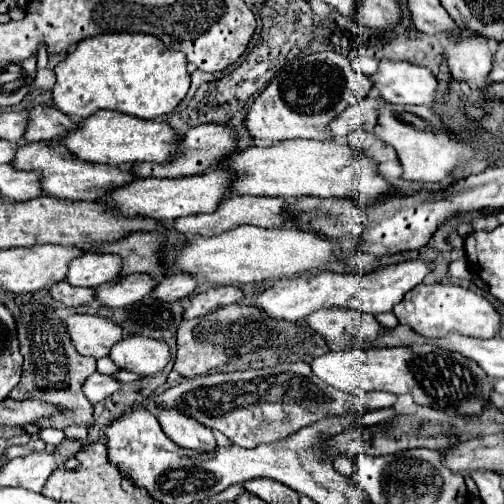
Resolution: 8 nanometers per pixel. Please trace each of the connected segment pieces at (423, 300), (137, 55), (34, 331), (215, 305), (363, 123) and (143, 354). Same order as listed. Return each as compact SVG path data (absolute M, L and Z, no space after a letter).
M418 284L404 296L400 304L394 306L394 314L400 324L412 326L426 338L440 338L450 332L472 338L494 338L500 332L500 314L486 300L486 296L456 284Z
M98 34L82 40L58 66L54 106L72 116L88 118L98 110L120 110L136 118L160 118L170 114L190 88L186 54L164 46L152 34Z
M24 304L20 316L16 318L16 330L20 340L20 352L24 356L24 372L20 384L10 392L14 400L44 400L50 404L60 404L68 408L64 416L52 416L52 420L42 420L40 428L66 428L70 424L92 426L92 404L82 392L86 378L96 370L96 360L76 352L72 338L68 336L62 318L54 316L52 306L44 304Z
M218 286L218 288L210 288L198 296L194 296L190 300L190 306L184 310L184 318L198 318L198 316L206 316L222 306L228 304L236 304L244 298L244 292L236 286Z
M362 98L358 104L344 110L336 120L332 120L330 130L334 140L344 140L354 130L372 132L378 120L378 112L386 102L382 98Z
M128 336L112 348L110 358L122 370L148 376L160 372L170 362L172 354L164 340L152 340L146 336Z

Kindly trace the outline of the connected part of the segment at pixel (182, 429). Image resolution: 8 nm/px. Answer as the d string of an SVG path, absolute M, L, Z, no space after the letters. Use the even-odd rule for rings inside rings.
M156 410L156 418L164 430L164 434L176 442L182 448L196 450L196 452L214 452L216 440L208 428L204 428L200 422L192 420L190 416L184 416L176 410Z

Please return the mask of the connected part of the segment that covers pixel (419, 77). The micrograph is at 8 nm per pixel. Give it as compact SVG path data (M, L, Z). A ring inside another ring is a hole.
M382 60L378 72L372 76L372 82L374 82L374 88L380 92L380 96L392 104L434 104L436 102L438 78L432 70L424 66L416 66L410 62Z

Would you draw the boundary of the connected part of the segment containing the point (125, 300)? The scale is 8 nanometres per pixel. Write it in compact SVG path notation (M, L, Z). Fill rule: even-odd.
M128 274L120 280L96 288L96 300L102 306L110 308L130 306L134 302L140 302L146 294L150 294L156 284L156 278L150 274Z

